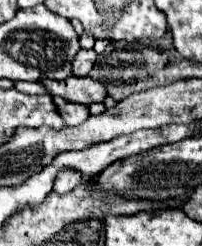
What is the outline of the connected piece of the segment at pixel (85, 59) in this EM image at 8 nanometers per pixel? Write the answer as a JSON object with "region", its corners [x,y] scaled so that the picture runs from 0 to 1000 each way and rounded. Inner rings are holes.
{"region":[[[401,199],[381,224],[371,224],[371,240],[361,240],[361,297],[381,305],[381,313],[401,313],[401,305],[441,305],[441,289],[460,280],[460,264],[480,256],[480,215],[460,207],[460,199]]]}

